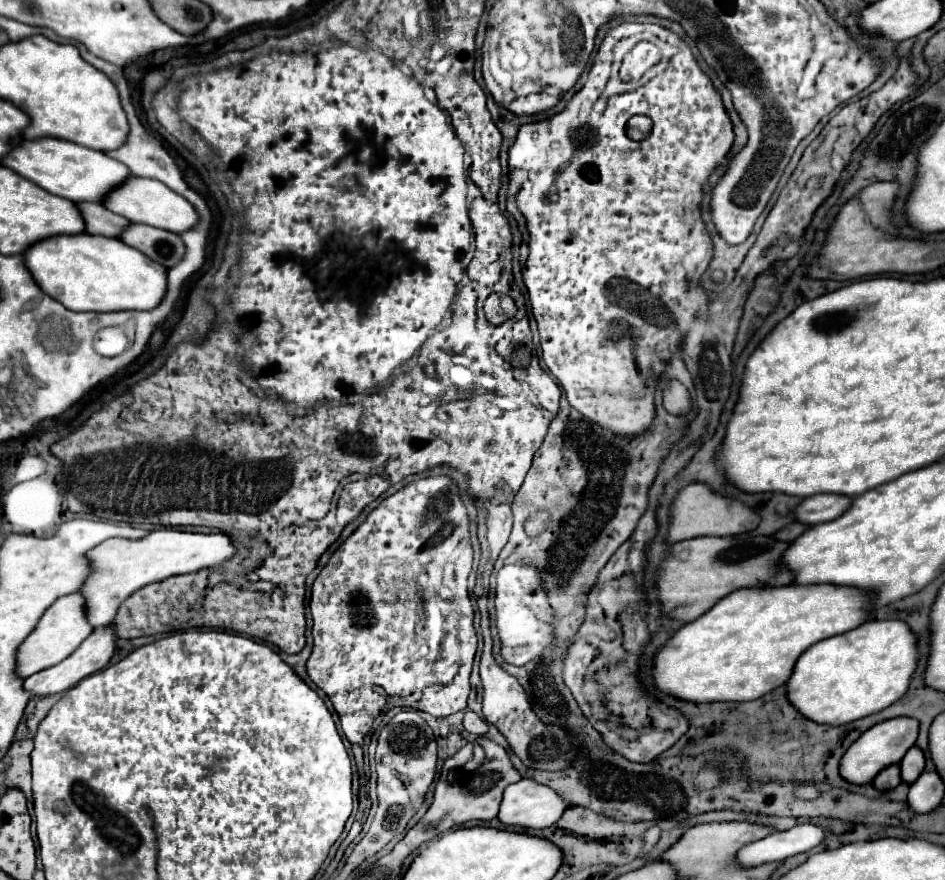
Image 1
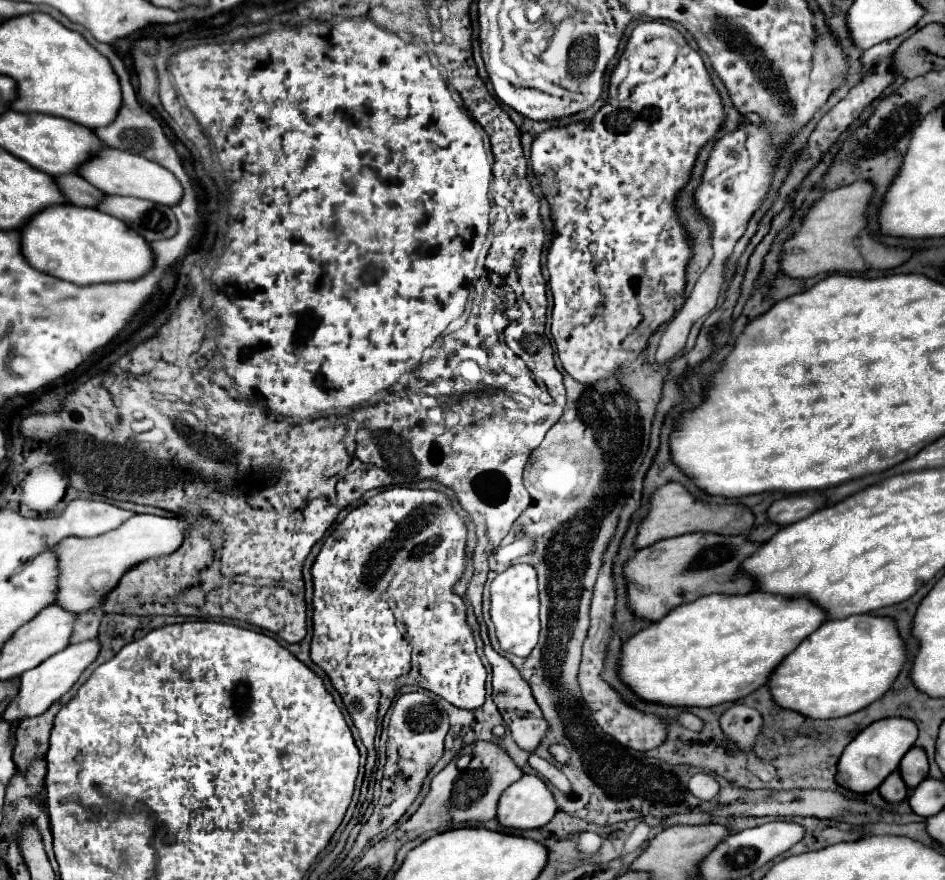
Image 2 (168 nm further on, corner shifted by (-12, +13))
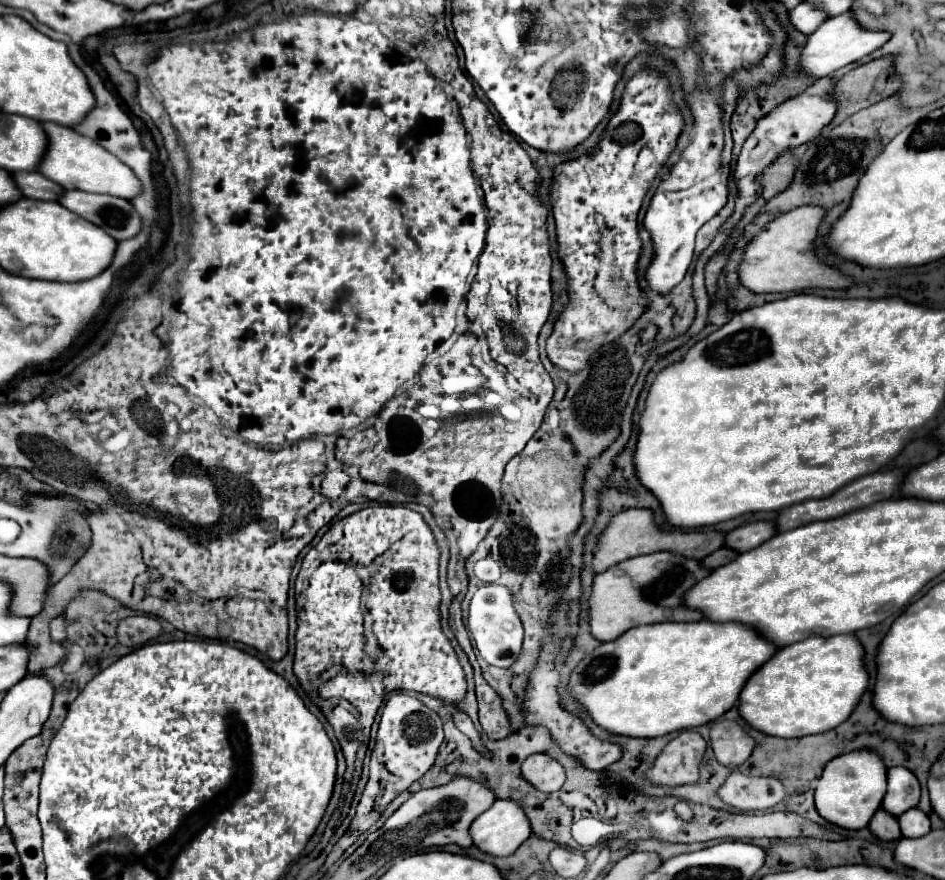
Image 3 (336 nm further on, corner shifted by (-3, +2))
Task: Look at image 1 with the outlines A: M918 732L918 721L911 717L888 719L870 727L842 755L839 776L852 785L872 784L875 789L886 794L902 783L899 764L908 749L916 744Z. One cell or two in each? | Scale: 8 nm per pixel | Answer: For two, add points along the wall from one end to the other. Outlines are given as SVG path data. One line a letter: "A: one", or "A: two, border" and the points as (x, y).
A: two, border (898, 764), (894, 763), (883, 769), (871, 783)

